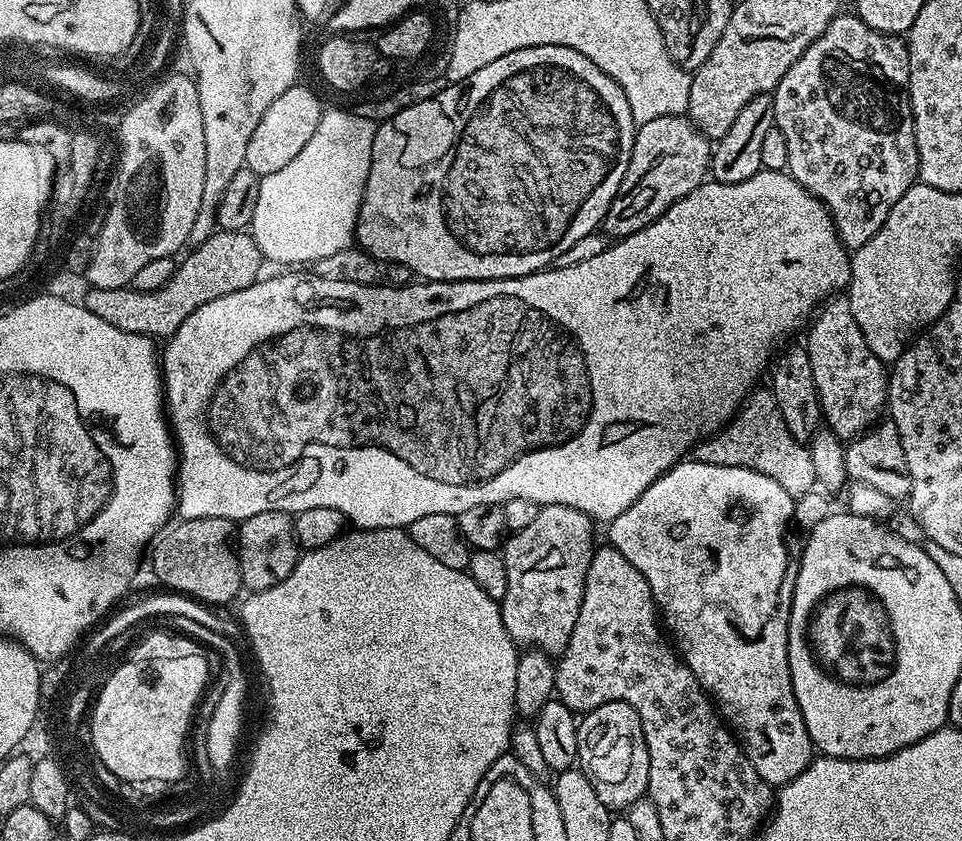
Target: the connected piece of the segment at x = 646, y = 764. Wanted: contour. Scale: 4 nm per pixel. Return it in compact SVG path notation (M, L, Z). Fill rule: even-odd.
M619 700L618 702L606 702L594 710L583 713L579 717L576 733L578 734L578 746L580 754L578 767L580 771L590 778L590 786L598 793L598 799L610 810L627 810L638 800L645 799L650 778L650 754L646 750L646 738L642 730L642 718L634 706Z

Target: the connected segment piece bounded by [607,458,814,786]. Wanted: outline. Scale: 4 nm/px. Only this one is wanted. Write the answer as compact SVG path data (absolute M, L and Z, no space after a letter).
M685 458L679 464L674 465L669 472L662 473L658 479L650 486L646 486L646 490L642 490L642 494L634 503L626 510L622 510L622 514L618 514L618 518L614 518L607 525L608 540L607 543L618 550L618 554L622 554L622 558L626 558L626 562L630 562L630 566L634 566L634 570L638 570L638 574L642 574L642 578L646 578L646 582L650 582L650 594L652 600L658 609L659 619L662 621L663 627L672 631L671 639L674 641L675 651L678 653L685 666L694 674L694 678L700 683L700 687L708 693L709 697L714 701L715 707L718 709L719 715L725 724L728 725L733 736L736 737L739 745L743 748L746 758L750 762L750 766L754 766L754 770L758 770L758 774L767 784L773 786L783 786L789 784L794 778L798 778L798 774L802 774L812 764L814 759L814 749L812 739L806 730L806 722L802 718L802 710L798 706L798 698L794 698L794 682L790 678L790 662L788 661L788 627L790 626L790 606L794 598L794 582L796 581L796 570L798 567L797 557L792 556L792 552L788 549L788 527L792 528L794 521L796 501L790 494L786 494L786 489L778 486L778 482L774 482L774 478L766 478L766 474L758 474L758 470L750 470L742 466L714 466L706 462L698 462L691 458Z

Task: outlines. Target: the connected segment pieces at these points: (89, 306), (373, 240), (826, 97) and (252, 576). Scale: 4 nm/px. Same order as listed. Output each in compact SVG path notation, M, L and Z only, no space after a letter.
M217 230L206 242L195 245L192 253L177 263L176 272L162 286L162 290L153 292L135 292L127 288L93 288L82 297L82 303L90 314L98 314L102 322L110 322L110 326L118 326L118 330L126 330L130 334L142 334L153 338L173 336L198 310L198 306L206 306L206 302L214 302L214 298L222 298L222 294L234 294L238 290L246 290L246 286L255 284L261 279L260 267L266 264L251 234L247 231L225 232Z
M534 46L502 54L490 66L474 70L470 78L449 83L440 93L417 104L406 106L388 120L379 121L374 134L370 174L360 203L356 223L355 243L375 260L400 263L412 272L413 277L424 282L433 280L510 280L528 276L532 272L547 269L558 254L569 250L576 242L595 233L603 225L604 215L622 186L622 178L628 169L634 146L637 124L630 114L630 102L614 82L586 54L578 54L570 46Z
M837 14L830 22L830 26L826 26L824 33L804 51L802 58L798 58L798 62L794 62L794 66L790 66L790 70L786 70L782 82L778 82L776 91L771 93L771 98L774 126L778 130L782 130L782 134L786 134L786 151L790 154L786 169L788 175L794 177L807 192L814 194L827 206L828 213L832 215L832 220L836 224L836 232L840 236L840 241L844 243L845 248L855 250L866 246L866 242L870 242L870 238L874 238L874 234L878 234L878 230L882 226L882 222L886 222L886 214L890 214L894 202L898 202L898 198L902 198L902 194L906 194L906 190L910 190L912 185L917 183L920 167L918 166L918 146L914 138L912 103L908 93L910 58L907 43L901 37L888 36L885 32L879 32L866 26L866 22L862 22L860 17L855 14L844 15Z
M266 510L262 514L254 514L254 518L239 521L234 543L236 545L236 556L240 560L242 585L249 593L270 590L270 586L278 586L278 582L290 578L290 570L294 570L296 561L302 555L302 549L296 543L296 521L291 512Z

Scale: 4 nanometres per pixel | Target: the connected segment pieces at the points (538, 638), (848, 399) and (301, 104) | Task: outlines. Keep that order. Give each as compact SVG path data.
M545 504L538 510L530 526L511 533L502 545L502 555L506 562L506 594L498 601L506 634L518 646L539 650L553 658L559 658L574 634L574 622L578 622L578 610L582 610L584 583L590 570L594 551L592 544L594 521L582 510L570 506Z
M847 295L828 297L820 305L811 324L807 329L806 347L810 370L814 370L814 382L820 395L822 420L835 436L847 442L868 431L881 419L888 403L889 369L885 361L879 360L870 346L866 346L866 338L862 338L862 330L858 330L854 314L850 314Z
M297 82L286 89L270 106L266 106L266 114L262 114L262 122L258 122L254 135L246 145L246 162L244 166L255 176L269 176L274 170L282 170L293 158L302 151L302 146L314 138L318 130L318 122L322 111L322 100L315 92L303 88L303 83Z

